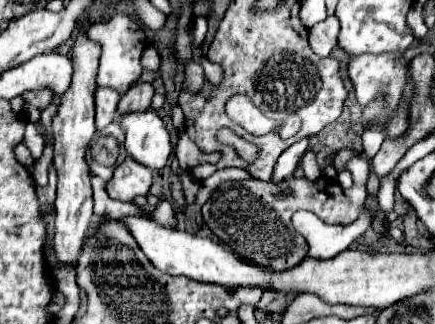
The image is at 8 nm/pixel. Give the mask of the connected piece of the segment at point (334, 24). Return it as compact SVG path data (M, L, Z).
M328 16L324 22L312 26L308 30L308 38L310 38L310 48L314 50L314 54L322 58L330 56L338 40L338 30L340 30L340 22L336 16Z

